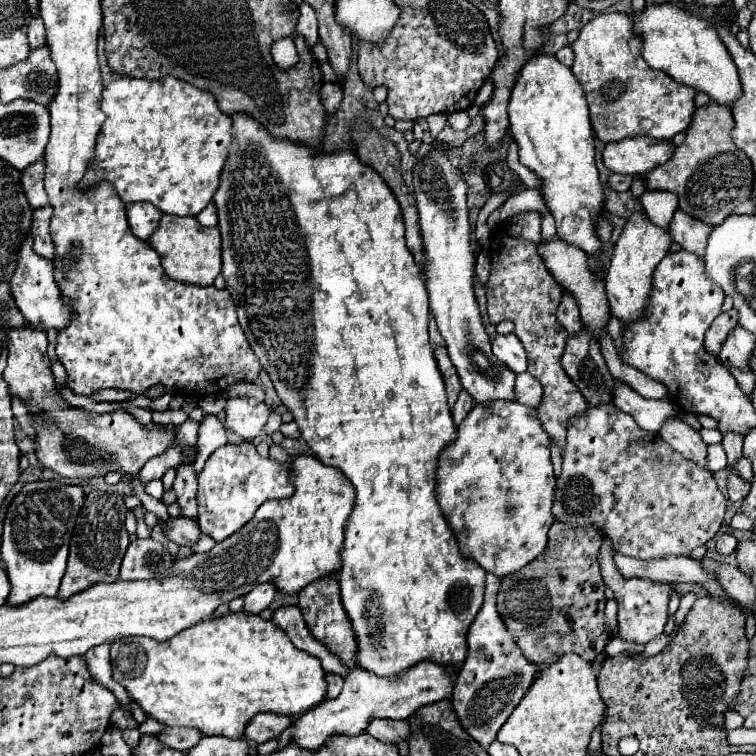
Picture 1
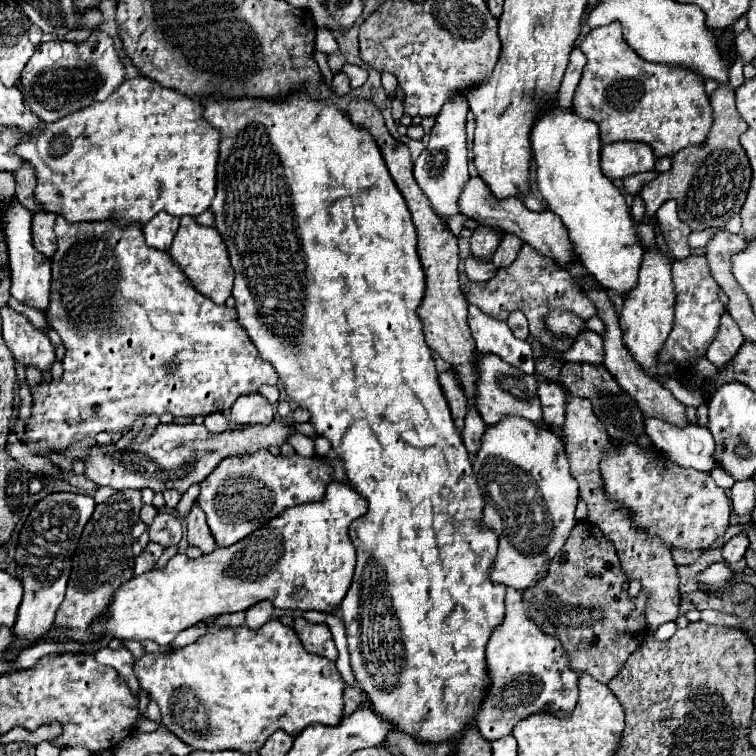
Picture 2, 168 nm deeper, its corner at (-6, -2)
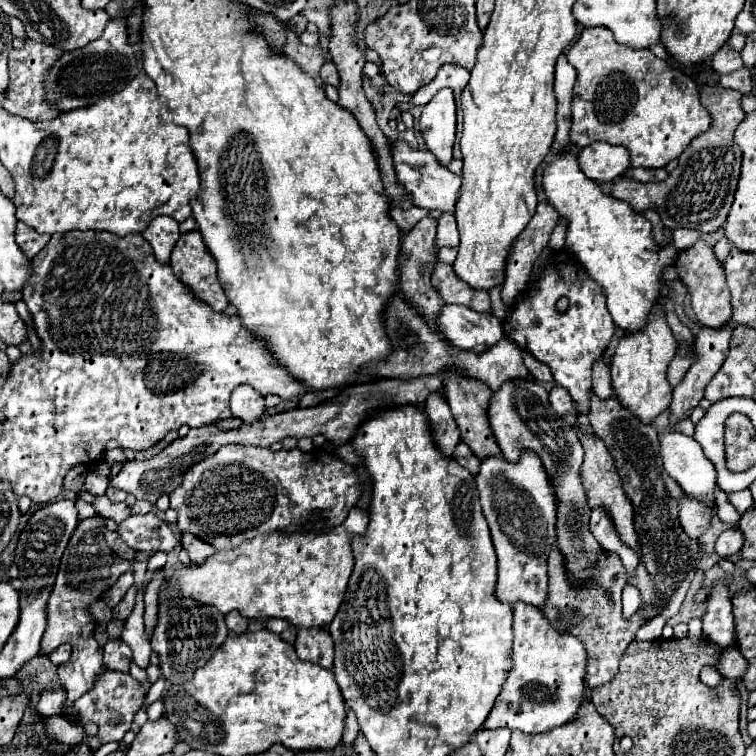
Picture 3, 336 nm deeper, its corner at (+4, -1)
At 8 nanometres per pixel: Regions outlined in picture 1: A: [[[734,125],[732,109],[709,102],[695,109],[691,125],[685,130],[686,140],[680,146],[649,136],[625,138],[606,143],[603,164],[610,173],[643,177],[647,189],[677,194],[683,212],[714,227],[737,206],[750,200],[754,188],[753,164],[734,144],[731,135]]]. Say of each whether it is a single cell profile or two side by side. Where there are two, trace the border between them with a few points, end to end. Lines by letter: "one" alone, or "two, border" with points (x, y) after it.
A: two, border (677, 146), (664, 163), (656, 165), (643, 177)

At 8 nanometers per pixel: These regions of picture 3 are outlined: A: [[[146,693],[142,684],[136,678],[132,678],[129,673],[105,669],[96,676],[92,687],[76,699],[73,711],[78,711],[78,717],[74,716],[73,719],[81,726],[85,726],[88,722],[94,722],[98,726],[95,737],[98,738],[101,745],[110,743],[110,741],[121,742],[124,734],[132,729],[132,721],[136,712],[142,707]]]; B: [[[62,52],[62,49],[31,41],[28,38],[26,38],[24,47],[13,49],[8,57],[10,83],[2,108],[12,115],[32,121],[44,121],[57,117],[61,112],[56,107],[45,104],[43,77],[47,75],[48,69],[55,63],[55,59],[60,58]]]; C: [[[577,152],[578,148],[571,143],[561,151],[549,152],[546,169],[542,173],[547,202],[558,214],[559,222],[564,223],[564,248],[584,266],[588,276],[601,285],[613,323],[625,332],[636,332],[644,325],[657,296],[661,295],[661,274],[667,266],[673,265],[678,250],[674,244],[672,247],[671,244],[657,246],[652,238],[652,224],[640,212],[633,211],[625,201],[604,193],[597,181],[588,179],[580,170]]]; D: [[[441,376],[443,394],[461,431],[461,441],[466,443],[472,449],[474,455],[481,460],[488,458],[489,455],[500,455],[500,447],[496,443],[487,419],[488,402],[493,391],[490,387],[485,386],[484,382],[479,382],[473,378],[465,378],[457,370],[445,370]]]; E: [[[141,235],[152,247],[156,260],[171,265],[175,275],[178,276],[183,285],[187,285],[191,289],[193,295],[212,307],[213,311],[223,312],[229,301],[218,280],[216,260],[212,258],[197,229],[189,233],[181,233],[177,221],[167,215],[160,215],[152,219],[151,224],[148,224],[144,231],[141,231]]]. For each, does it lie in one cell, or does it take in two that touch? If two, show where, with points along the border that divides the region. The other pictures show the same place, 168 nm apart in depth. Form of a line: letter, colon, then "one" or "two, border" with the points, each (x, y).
A: one
B: one
C: one
D: one
E: two, border (181, 233), (171, 248), (169, 263)

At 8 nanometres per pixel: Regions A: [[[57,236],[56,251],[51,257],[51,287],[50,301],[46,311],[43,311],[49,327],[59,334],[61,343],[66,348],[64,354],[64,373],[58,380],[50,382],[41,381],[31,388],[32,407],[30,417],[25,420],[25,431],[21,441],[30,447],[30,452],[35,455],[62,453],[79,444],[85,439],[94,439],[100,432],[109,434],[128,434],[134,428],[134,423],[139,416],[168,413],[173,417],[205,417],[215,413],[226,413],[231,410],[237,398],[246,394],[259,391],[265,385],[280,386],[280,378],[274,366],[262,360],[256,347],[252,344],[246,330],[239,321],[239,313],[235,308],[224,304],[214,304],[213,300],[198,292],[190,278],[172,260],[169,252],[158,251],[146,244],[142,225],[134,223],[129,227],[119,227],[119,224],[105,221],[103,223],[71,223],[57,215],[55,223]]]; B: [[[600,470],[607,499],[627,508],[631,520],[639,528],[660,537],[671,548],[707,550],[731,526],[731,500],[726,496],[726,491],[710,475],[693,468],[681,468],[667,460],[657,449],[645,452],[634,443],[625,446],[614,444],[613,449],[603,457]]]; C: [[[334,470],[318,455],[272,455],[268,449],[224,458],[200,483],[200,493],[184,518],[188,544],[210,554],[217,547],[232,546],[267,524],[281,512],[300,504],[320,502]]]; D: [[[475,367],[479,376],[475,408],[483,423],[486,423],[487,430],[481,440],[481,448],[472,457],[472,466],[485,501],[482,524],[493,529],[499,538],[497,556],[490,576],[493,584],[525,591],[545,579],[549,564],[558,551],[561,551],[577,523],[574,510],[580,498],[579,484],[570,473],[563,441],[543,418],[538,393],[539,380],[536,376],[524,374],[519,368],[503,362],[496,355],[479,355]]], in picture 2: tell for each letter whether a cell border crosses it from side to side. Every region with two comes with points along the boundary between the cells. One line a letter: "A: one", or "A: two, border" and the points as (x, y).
A: one
B: one
C: two, border (194, 503), (202, 510), (209, 531), (217, 546)
D: two, border (487, 427), (497, 423), (505, 415), (520, 415), (531, 422), (548, 427)

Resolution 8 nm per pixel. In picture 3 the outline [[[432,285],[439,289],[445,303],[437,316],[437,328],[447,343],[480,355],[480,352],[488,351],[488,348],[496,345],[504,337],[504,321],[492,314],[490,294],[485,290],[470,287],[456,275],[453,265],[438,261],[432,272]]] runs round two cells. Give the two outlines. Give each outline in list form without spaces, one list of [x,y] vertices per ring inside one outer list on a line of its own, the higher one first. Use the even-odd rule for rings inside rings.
[[[438,261],[432,272],[432,285],[439,289],[445,304],[464,305],[480,313],[492,311],[490,294],[485,290],[470,287],[456,275],[451,264]]]
[[[445,304],[437,316],[437,328],[453,347],[466,351],[488,351],[504,337],[504,321],[492,312],[480,313],[458,304]]]

